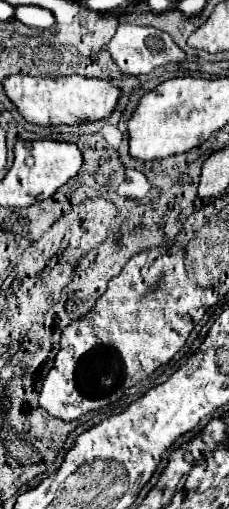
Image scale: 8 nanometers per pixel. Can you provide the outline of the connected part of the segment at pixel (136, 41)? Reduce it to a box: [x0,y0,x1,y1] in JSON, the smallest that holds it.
[106,23,186,75]

